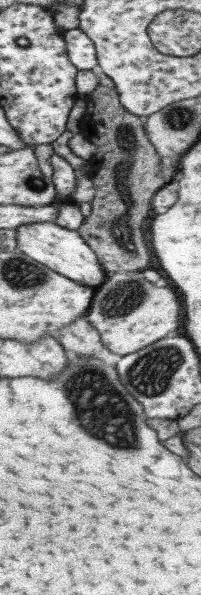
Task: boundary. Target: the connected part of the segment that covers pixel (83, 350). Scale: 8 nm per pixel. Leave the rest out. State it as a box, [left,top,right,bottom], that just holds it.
[58,315,105,357]

